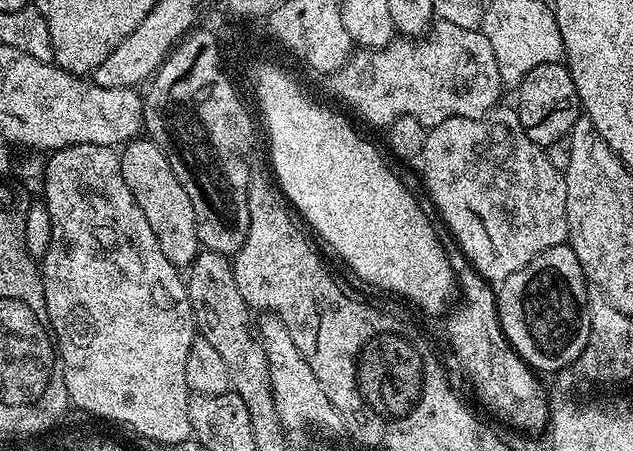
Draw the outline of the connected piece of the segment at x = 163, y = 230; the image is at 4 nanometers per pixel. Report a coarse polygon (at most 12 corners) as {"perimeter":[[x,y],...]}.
{"perimeter":[[155,142],[120,150],[123,179],[163,255],[192,265],[195,210]]}

